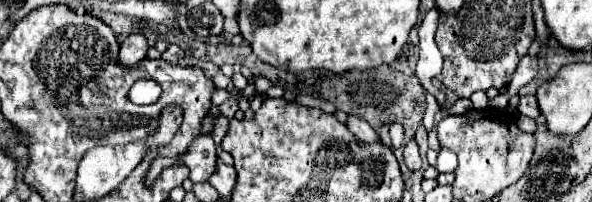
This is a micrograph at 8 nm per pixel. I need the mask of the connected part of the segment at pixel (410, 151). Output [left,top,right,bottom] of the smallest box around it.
[403,140,421,172]

